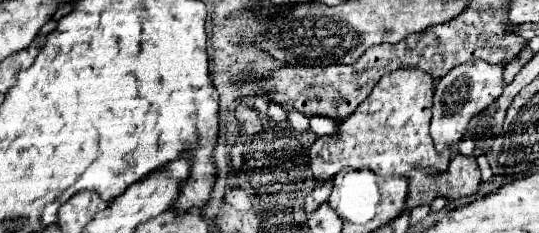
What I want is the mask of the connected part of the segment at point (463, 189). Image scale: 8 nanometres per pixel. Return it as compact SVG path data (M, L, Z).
M456 154L450 160L446 172L430 176L426 170L416 168L416 174L408 178L410 190L406 198L406 208L414 208L426 202L432 202L436 196L446 196L450 200L470 196L478 190L480 170L476 158Z

